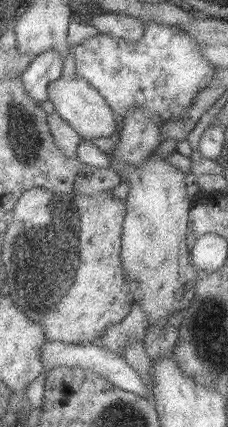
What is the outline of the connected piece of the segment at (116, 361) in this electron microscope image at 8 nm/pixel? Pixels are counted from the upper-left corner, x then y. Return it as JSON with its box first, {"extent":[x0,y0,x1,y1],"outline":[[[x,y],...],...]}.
{"extent":[42,339,151,399],"outline":[[[49,339],[43,346],[42,357],[47,365],[47,371],[59,366],[79,365],[80,368],[94,369],[95,373],[99,373],[99,376],[115,383],[120,389],[147,399],[151,396],[149,389],[147,389],[147,381],[143,381],[141,374],[132,365],[129,365],[129,362],[122,355],[98,343],[71,344]]]}

